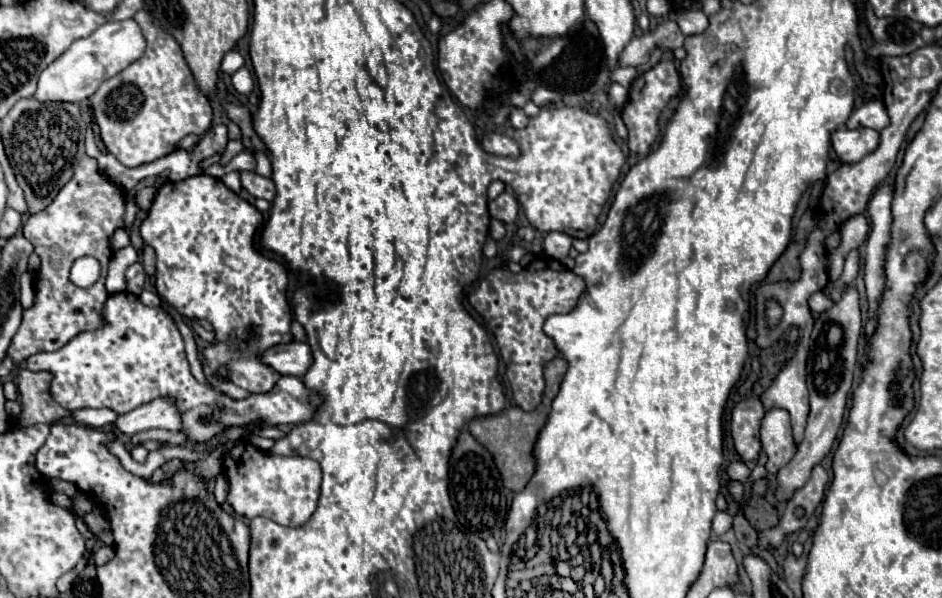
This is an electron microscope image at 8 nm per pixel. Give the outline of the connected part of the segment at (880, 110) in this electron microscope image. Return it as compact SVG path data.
M872 100L872 102L866 102L864 106L856 108L846 126L848 128L860 128L860 126L866 126L866 128L874 128L874 130L884 130L888 126L890 118L888 118L888 112L884 108L884 104L880 100Z

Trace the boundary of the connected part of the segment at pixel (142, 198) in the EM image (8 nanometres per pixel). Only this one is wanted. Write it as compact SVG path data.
M154 186L140 188L140 190L136 192L136 204L138 204L138 208L142 208L142 210L148 210L148 208L152 206L152 200L154 200L154 196L156 196L156 188L154 188Z

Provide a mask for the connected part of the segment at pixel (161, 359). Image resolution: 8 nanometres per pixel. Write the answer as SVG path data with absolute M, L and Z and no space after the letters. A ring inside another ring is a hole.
M130 292L112 294L104 304L104 320L106 320L104 328L94 330L94 332L82 332L76 338L72 338L66 346L62 346L60 350L34 354L26 360L28 370L32 372L48 370L54 374L50 394L60 406L64 406L70 412L80 410L80 408L112 408L118 414L126 414L138 408L140 404L146 404L158 396L174 396L176 400L184 402L184 428L182 430L188 434L188 440L206 442L212 436L220 434L230 424L244 426L256 418L262 418L264 424L270 424L270 426L278 426L278 424L296 426L296 424L308 422L310 418L314 418L316 410L324 402L324 398L318 392L310 390L302 382L302 378L296 378L296 376L282 376L268 394L252 394L246 400L232 400L204 384L198 384L194 376L190 374L190 366L188 366L186 352L184 352L184 340L170 312L164 310L162 306L158 308L144 306L136 294L130 294Z

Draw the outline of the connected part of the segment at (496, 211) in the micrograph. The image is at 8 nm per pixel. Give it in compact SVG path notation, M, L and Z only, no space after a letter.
M502 192L496 200L490 202L490 214L492 214L492 218L496 218L496 220L500 220L504 224L514 222L516 216L518 216L516 198L510 192Z

